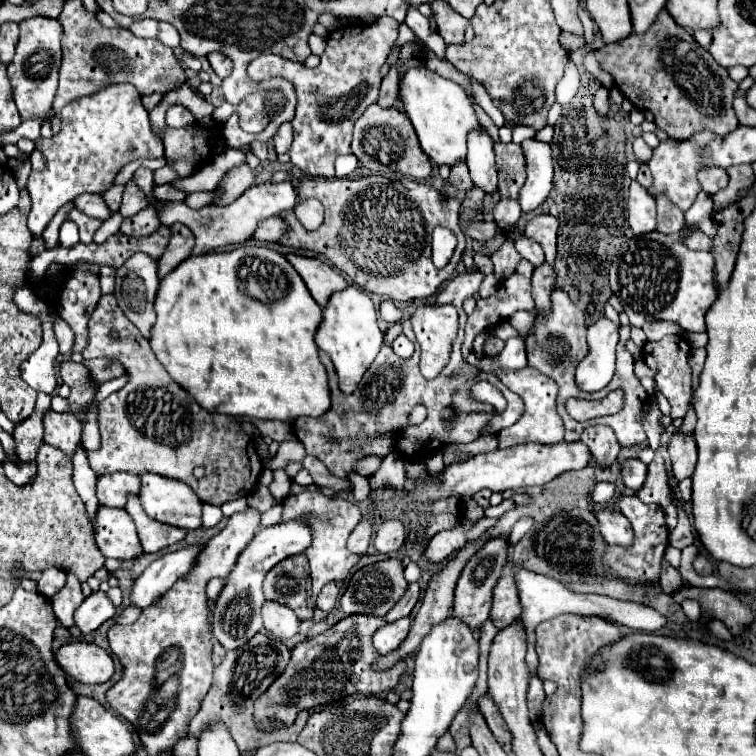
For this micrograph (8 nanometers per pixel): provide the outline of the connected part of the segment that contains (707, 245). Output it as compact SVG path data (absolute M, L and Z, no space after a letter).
M693 232L693 234L689 234L689 236L685 238L685 242L687 242L687 246L693 248L693 250L707 250L707 252L711 252L711 240L709 240L703 232Z

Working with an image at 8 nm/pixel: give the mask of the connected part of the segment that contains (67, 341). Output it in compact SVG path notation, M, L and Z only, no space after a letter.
M57 316L55 324L53 324L53 332L55 332L55 338L59 342L59 354L67 354L73 346L73 330L69 328L69 324L65 324L63 318Z

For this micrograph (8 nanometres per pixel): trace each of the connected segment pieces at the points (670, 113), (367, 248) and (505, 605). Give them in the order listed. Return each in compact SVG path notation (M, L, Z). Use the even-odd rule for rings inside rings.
M667 10L659 12L657 22L653 22L647 34L641 34L639 38L625 38L619 42L619 46L621 54L611 54L611 44L605 44L603 48L595 50L601 68L613 76L615 86L637 110L651 112L655 116L653 122L671 138L691 138L691 134L697 130L709 130L713 134L725 136L739 126L737 116L733 112L733 98L739 88L737 82L729 78L727 68L719 66L713 56L703 46L699 46L685 28L679 28L675 24Z
M393 172L363 176L357 180L301 180L297 182L297 194L317 198L325 208L325 222L319 230L307 232L295 218L293 210L289 210L283 216L289 232L277 242L281 246L323 254L359 288L387 300L409 302L435 296L439 286L451 278L463 256L465 234L459 226L461 202L407 176ZM435 226L453 230L459 240L453 260L443 270L437 270L431 262L431 232Z
M503 572L503 576L499 578L495 592L493 592L493 608L491 608L491 622L503 630L505 626L511 626L513 622L521 620L521 602L519 602L519 594L517 594L517 586L515 586L515 578L513 574Z

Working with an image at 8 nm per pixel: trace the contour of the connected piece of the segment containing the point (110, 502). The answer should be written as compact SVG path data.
M117 472L117 474L105 474L97 482L97 498L101 506L109 508L125 508L127 496L139 496L141 492L141 480L139 476Z

